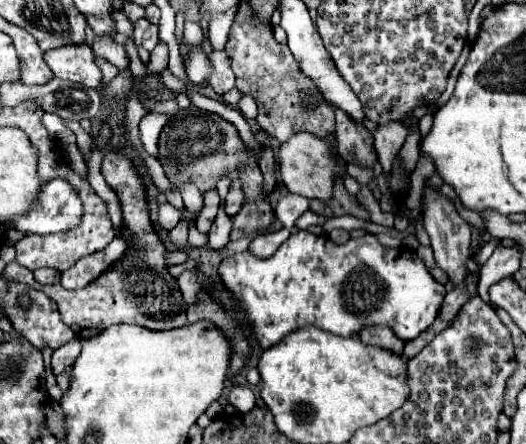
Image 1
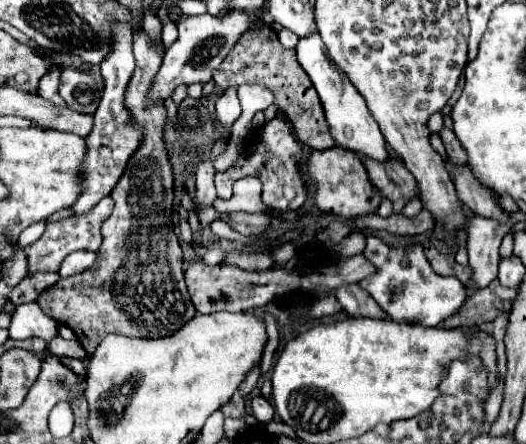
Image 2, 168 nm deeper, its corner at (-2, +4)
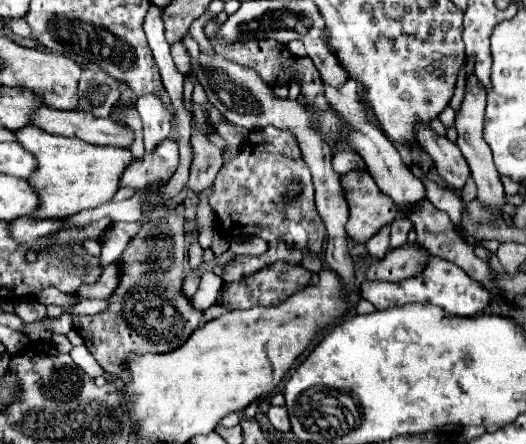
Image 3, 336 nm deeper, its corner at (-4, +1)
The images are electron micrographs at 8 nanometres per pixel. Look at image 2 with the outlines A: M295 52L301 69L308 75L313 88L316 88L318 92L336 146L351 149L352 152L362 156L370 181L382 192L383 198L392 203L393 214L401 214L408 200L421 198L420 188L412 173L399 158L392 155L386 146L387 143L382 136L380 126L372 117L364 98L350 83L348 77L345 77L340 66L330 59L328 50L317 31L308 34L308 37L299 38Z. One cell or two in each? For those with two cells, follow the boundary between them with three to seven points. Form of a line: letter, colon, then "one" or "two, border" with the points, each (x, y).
A: two, border (393, 156), (383, 162), (372, 158), (363, 158)

